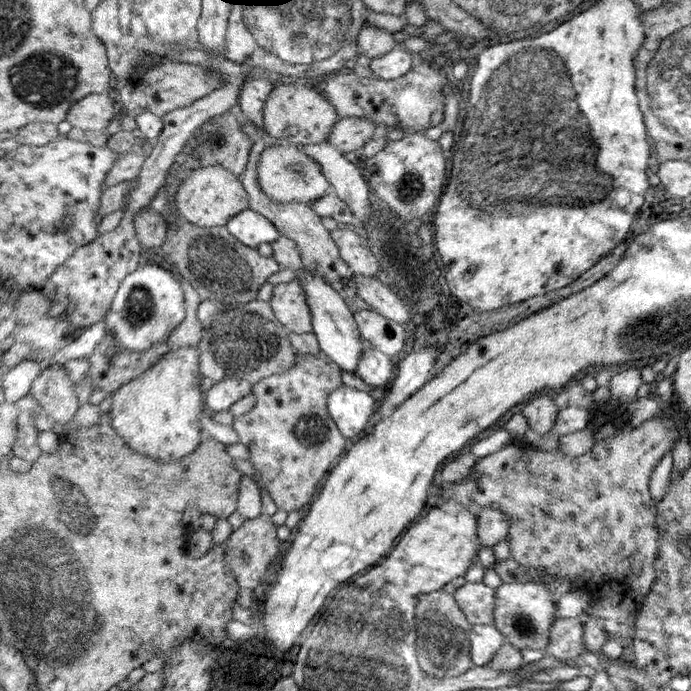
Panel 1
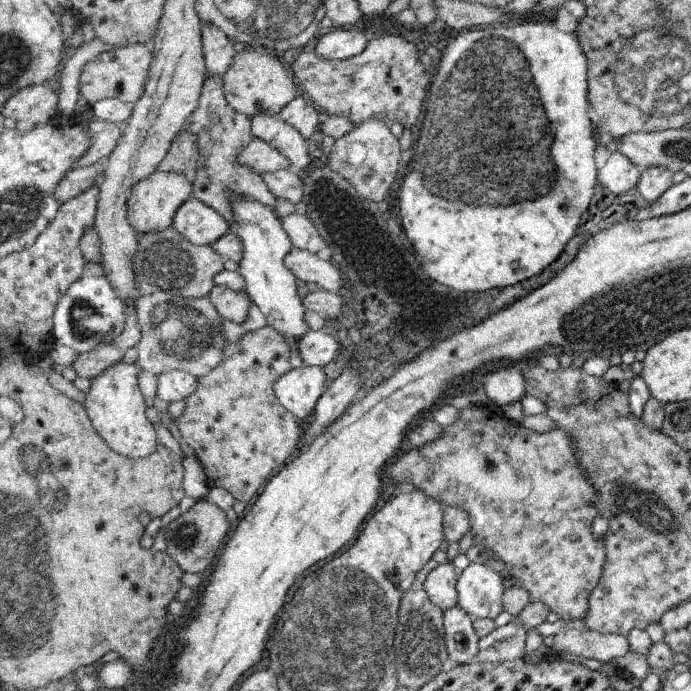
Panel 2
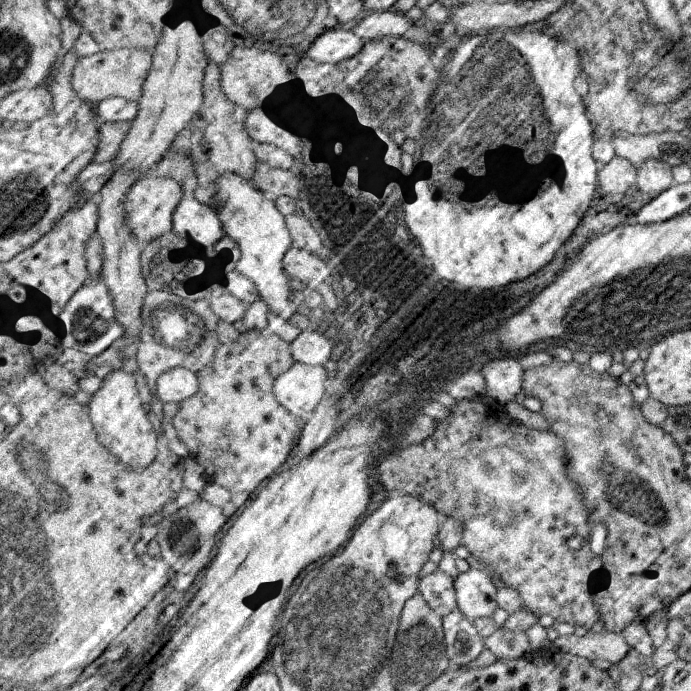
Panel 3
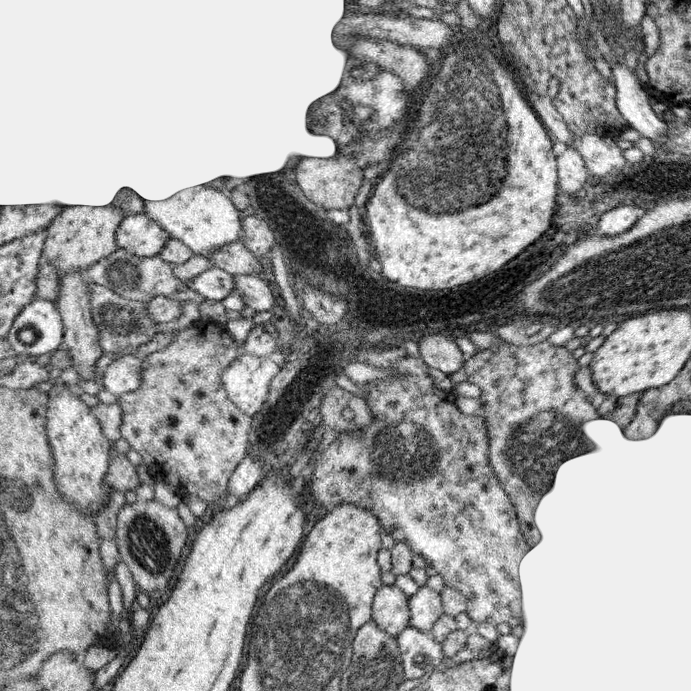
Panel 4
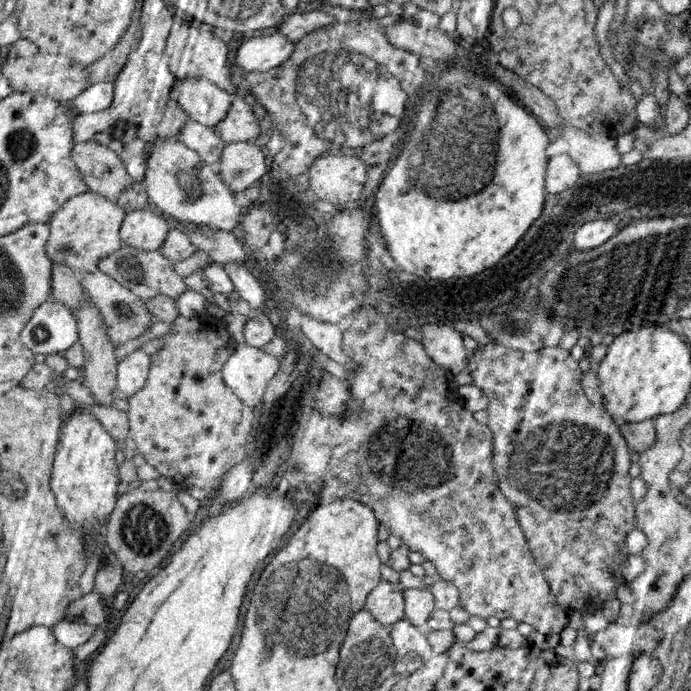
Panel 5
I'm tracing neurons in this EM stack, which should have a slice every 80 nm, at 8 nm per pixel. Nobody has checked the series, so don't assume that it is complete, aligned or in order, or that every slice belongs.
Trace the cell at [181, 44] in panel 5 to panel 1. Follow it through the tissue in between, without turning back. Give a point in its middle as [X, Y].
[297, 116]

